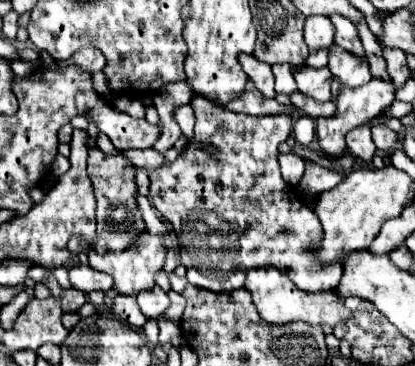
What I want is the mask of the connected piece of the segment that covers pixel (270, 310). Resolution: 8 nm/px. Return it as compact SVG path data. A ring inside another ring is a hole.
M269 266L269 268L253 268L247 272L245 288L251 292L253 302L257 310L261 312L261 318L271 324L287 324L293 320L305 320L311 324L329 324L335 326L347 316L345 306L337 298L335 292L305 292L299 290L281 270Z

